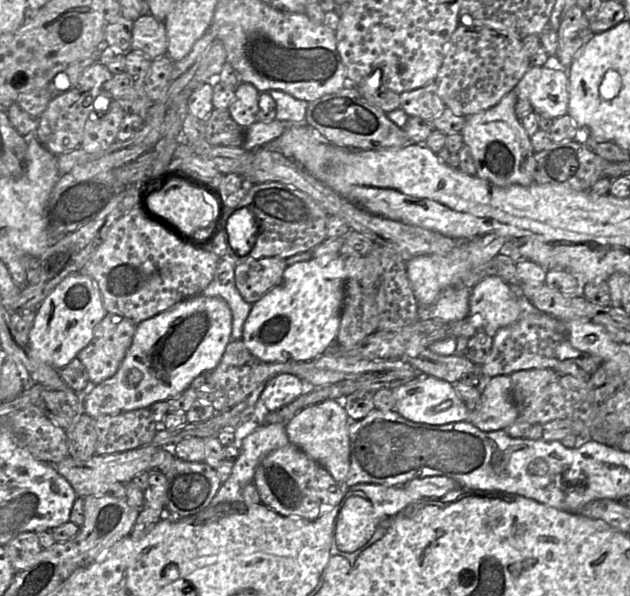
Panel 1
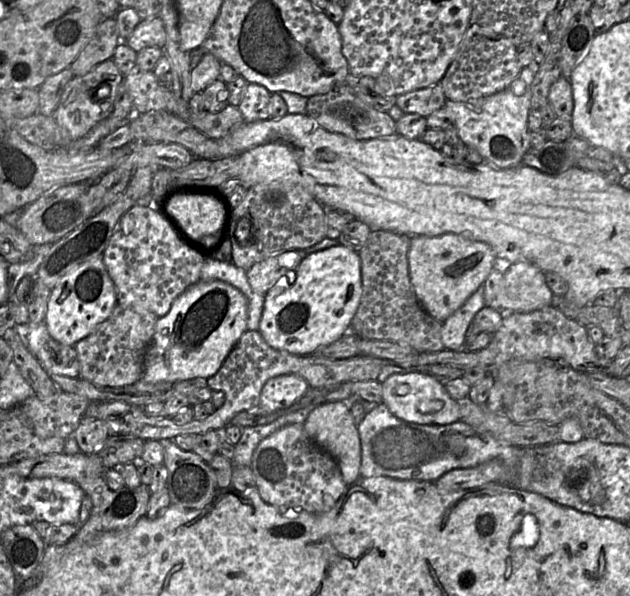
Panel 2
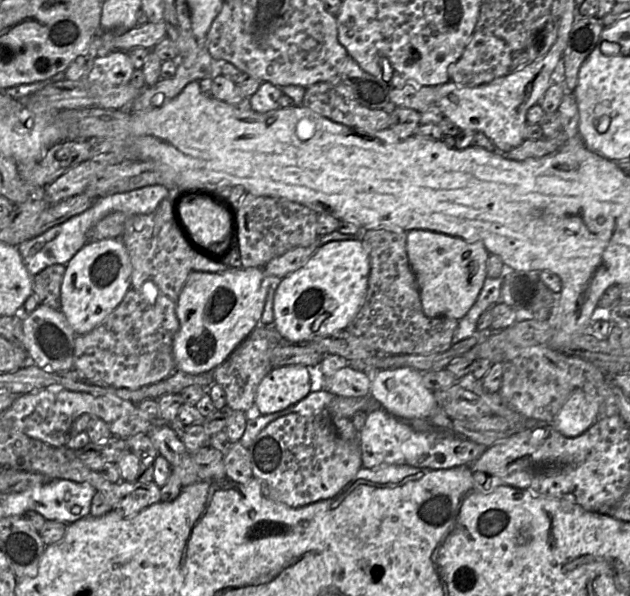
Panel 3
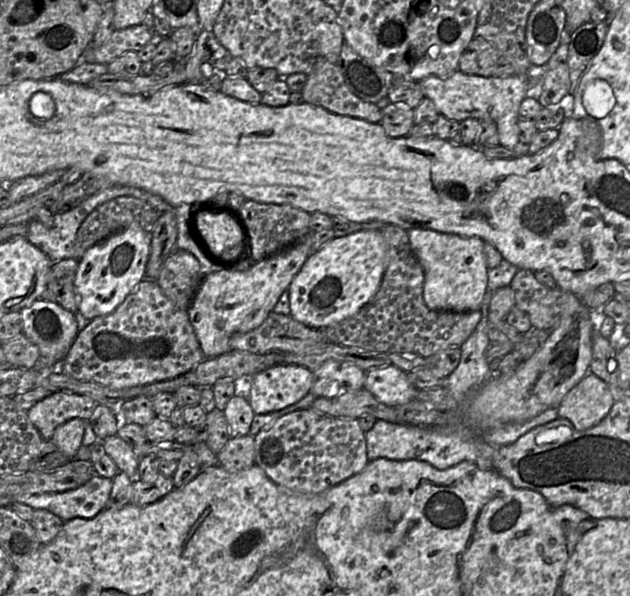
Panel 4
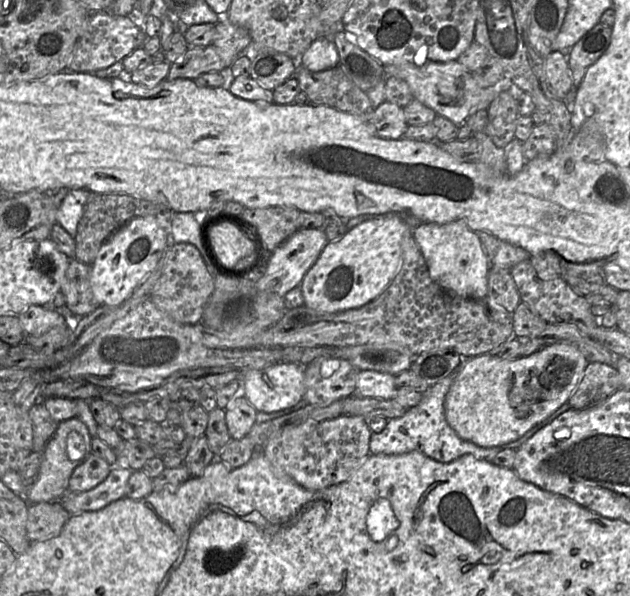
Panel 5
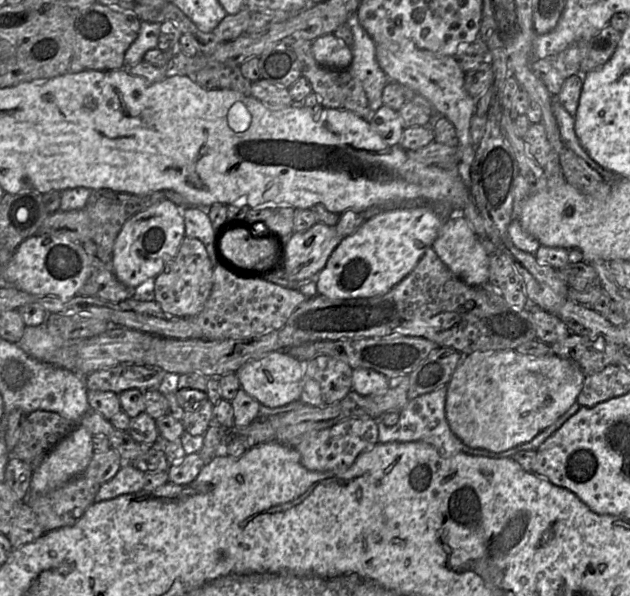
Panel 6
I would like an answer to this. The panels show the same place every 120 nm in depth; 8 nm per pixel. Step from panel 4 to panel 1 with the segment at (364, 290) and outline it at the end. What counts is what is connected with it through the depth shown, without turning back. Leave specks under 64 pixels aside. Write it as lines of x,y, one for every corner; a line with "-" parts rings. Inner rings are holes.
325,255
288,265
282,282
252,304
242,333
242,342
252,355
268,363
304,362
318,358
335,343
340,324
346,283
344,257

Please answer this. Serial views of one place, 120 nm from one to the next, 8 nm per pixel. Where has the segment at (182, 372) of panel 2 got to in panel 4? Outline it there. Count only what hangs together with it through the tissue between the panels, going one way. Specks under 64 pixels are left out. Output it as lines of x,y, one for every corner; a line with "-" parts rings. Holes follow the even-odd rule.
311,232
287,249
253,263
247,270
221,269
205,275
187,314
206,358
229,352
229,340
234,334
259,327
310,255

